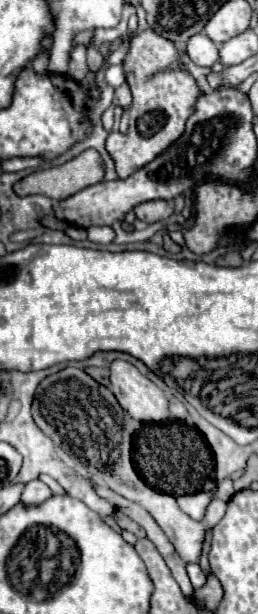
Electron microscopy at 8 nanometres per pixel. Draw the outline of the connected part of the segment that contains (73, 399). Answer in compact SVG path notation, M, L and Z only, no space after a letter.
M68 366L56 374L46 376L38 384L32 402L32 416L36 426L54 442L56 448L60 448L68 462L72 462L80 470L86 470L88 476L104 482L120 496L134 500L142 508L146 508L158 522L158 526L166 532L178 556L184 562L198 562L206 530L214 528L222 520L226 502L220 498L212 500L206 516L202 520L192 520L178 508L172 494L160 494L158 490L150 488L138 476L132 464L132 438L136 432L134 420L122 410L122 406L106 386L98 384L84 370Z

